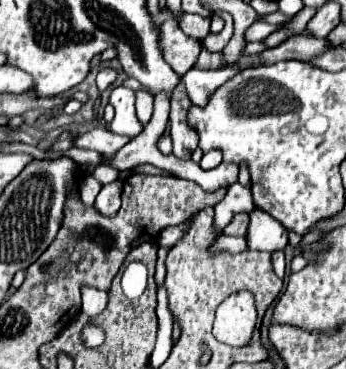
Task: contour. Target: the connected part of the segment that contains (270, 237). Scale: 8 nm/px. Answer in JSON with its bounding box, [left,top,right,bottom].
[245,211,287,251]

